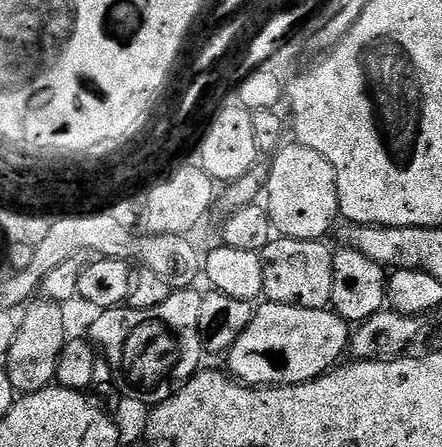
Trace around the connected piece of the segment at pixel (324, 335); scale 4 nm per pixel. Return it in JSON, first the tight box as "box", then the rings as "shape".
{"box":[227,301,351,387],"shape":[[[268,301],[262,302],[260,306],[254,310],[253,319],[247,325],[247,329],[227,352],[227,360],[229,359],[227,371],[237,382],[251,387],[290,387],[296,383],[306,383],[318,379],[326,371],[338,366],[340,359],[337,358],[344,351],[346,354],[351,343],[351,327],[336,311],[323,307],[307,309]]]}

